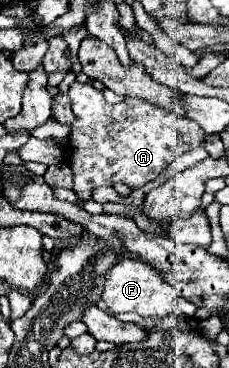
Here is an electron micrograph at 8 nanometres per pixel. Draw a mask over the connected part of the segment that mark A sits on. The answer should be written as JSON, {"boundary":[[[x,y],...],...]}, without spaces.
{"boundary":[[[72,82],[68,98],[76,120],[72,122],[70,146],[64,150],[64,156],[70,160],[74,178],[72,190],[80,200],[90,200],[94,188],[114,186],[116,182],[140,188],[154,180],[178,156],[202,146],[204,130],[194,120],[166,114],[164,110],[138,98],[108,104],[102,92],[88,82]]]}

